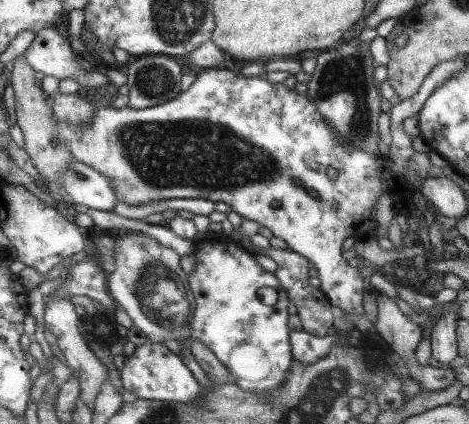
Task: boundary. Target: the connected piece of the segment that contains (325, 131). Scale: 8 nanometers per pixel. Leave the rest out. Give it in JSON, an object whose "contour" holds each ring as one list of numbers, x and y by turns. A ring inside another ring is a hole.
{"contour":[[224,68,204,69,196,77,194,83,187,91,180,93,178,97,167,101,167,103,156,105,155,107,132,109,132,107,122,107,122,109,112,109,112,107,102,107,96,111,96,115,92,117,92,121,86,127,72,127,66,123,56,122,55,131,59,135,59,139,65,143,65,148,76,161,84,162,86,165,93,166,100,173,111,179,112,185,118,196,118,201,127,203,128,205,146,205,153,201,161,199,207,199,210,201,224,201,226,205,231,207,232,211,236,211,243,218,256,221,261,226,268,227,272,231,274,237,280,237,288,244,294,253,298,253,305,257,318,270,318,277,321,280,322,293,325,293,330,300,331,305,339,307,342,311,348,313,362,314,362,295,364,295,364,280,356,267,348,264,348,261,342,256,342,242,347,237,366,237,376,229,378,223,375,219,376,202,380,195,394,195,396,185,386,185,382,181,384,175,384,167,386,167,386,175,392,179,392,171,390,165,382,159,376,159,374,153,368,153,367,150,353,149,347,142,339,139,339,133,335,133,335,129,331,129,331,123,324,119,320,114,319,107,310,100,307,93,298,94,282,84,269,83,265,77,244,77,234,71],[328,167,334,167,338,171,337,182,332,181,328,177],[299,179,303,183,303,188,296,185,295,180],[272,201,281,201,280,207,273,207]]}

